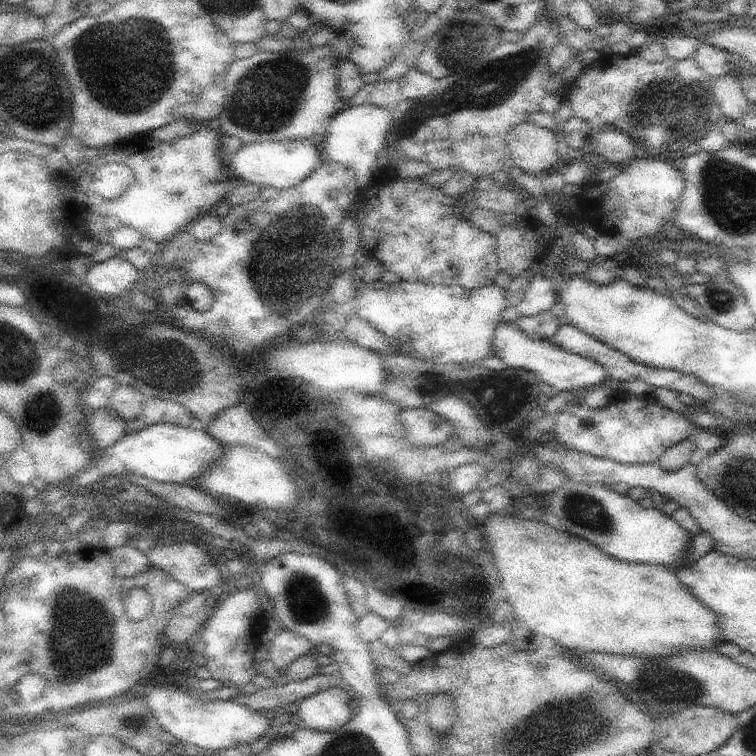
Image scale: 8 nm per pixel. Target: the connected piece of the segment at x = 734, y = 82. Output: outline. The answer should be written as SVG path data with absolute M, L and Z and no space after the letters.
M736 73L713 79L713 91L723 114L736 123L754 108Z

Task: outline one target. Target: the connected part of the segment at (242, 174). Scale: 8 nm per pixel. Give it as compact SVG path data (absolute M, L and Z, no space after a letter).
M256 141L242 145L230 162L234 182L241 181L260 185L270 192L272 189L285 189L300 184L322 164L324 154L310 141Z

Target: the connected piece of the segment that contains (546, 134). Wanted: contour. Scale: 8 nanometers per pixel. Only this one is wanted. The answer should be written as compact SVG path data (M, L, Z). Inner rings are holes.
M528 120L517 124L509 134L509 149L515 166L535 174L550 172L561 163L555 130Z

